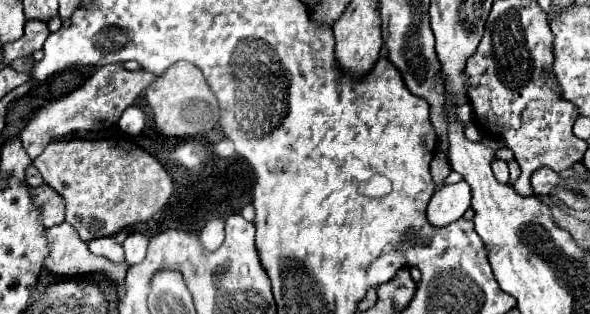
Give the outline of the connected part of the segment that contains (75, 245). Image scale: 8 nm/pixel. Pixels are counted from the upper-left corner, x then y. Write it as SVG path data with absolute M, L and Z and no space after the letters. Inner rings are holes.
M63 222L47 230L47 238L51 242L51 254L45 260L45 266L59 276L83 276L95 270L105 272L115 286L125 280L127 264L113 264L101 256L89 252L87 244L79 238L71 224Z

